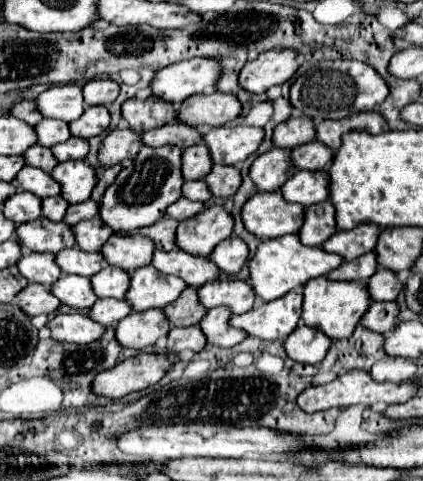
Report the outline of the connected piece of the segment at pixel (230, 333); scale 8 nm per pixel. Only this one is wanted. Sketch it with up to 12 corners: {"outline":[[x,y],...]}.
{"outline":[[214,307],[200,321],[208,343],[234,347],[244,331],[228,323],[232,311]]}

